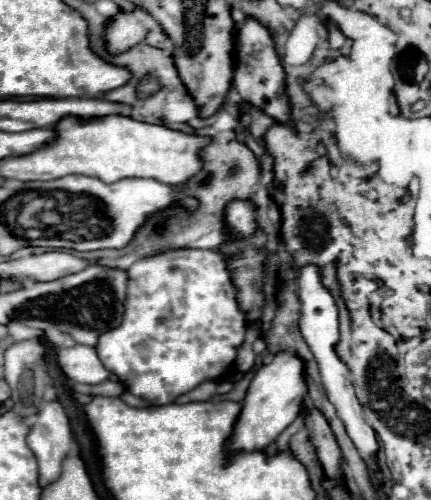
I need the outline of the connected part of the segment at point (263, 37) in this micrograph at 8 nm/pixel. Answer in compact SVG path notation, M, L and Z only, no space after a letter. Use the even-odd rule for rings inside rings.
M245 16L239 28L239 52L237 52L237 70L235 70L235 88L239 90L243 102L259 108L273 120L293 126L291 118L291 102L287 96L287 76L283 62L277 56L275 40L265 24L261 24L255 16Z

